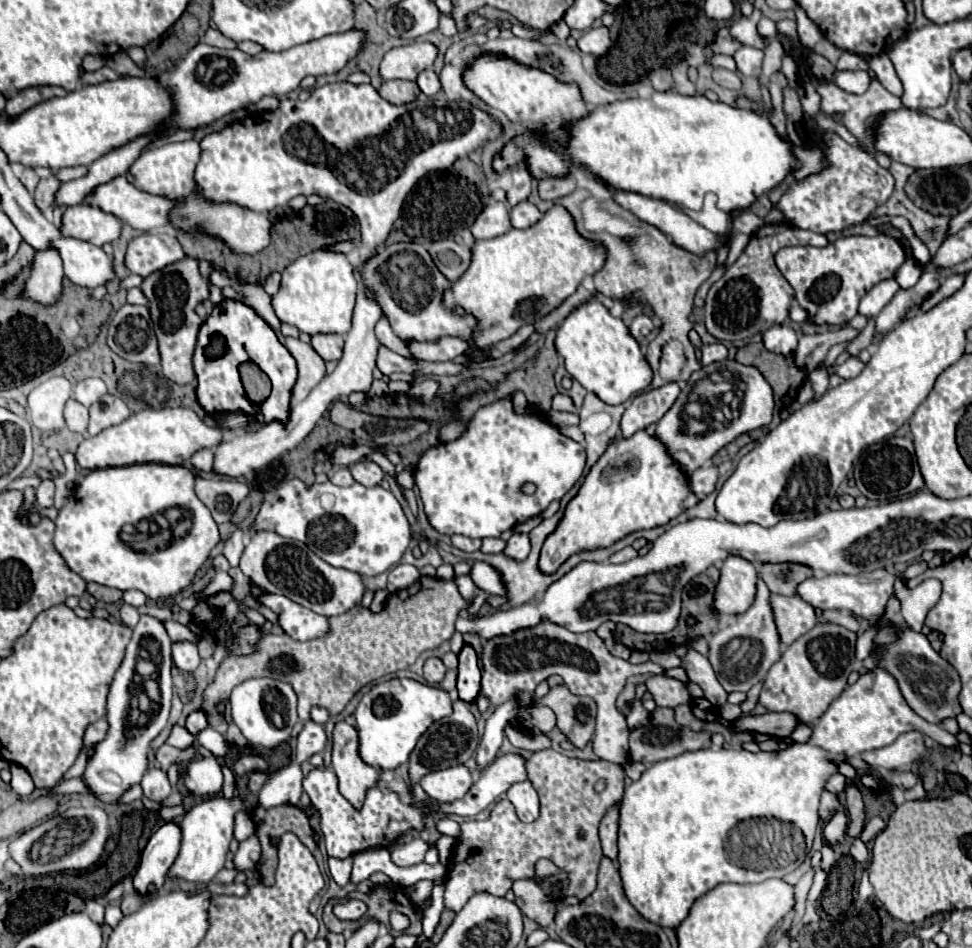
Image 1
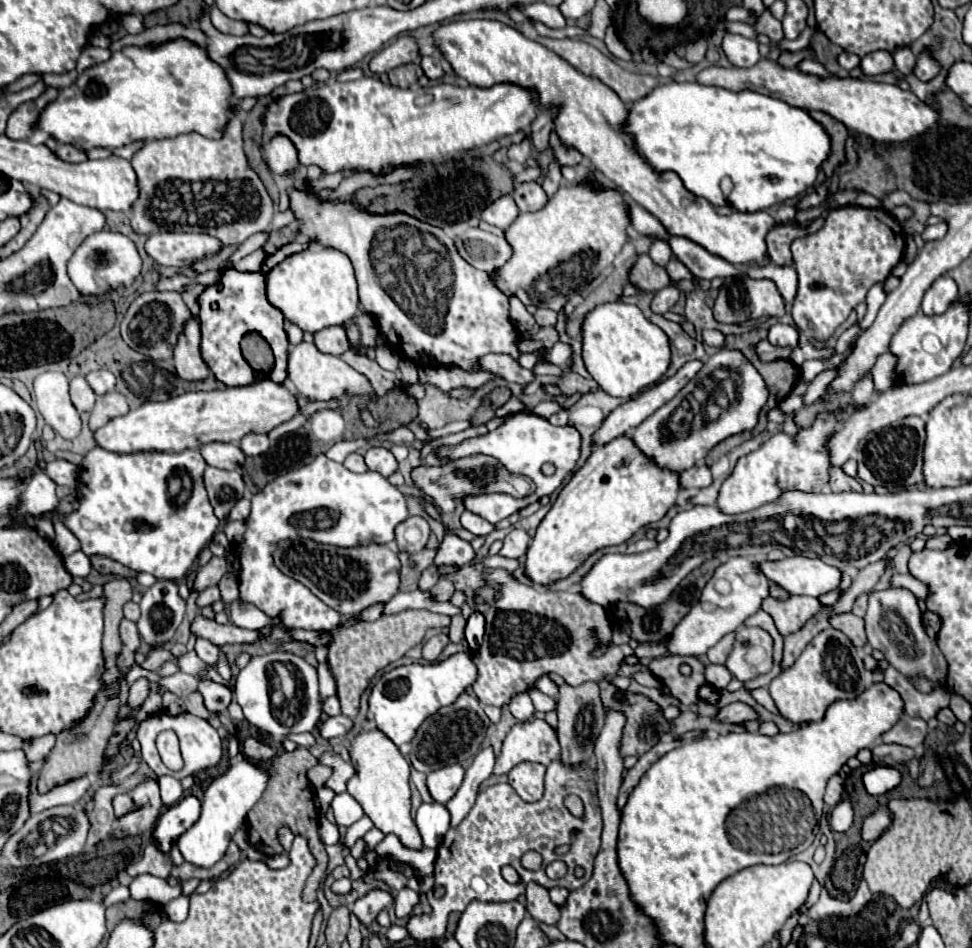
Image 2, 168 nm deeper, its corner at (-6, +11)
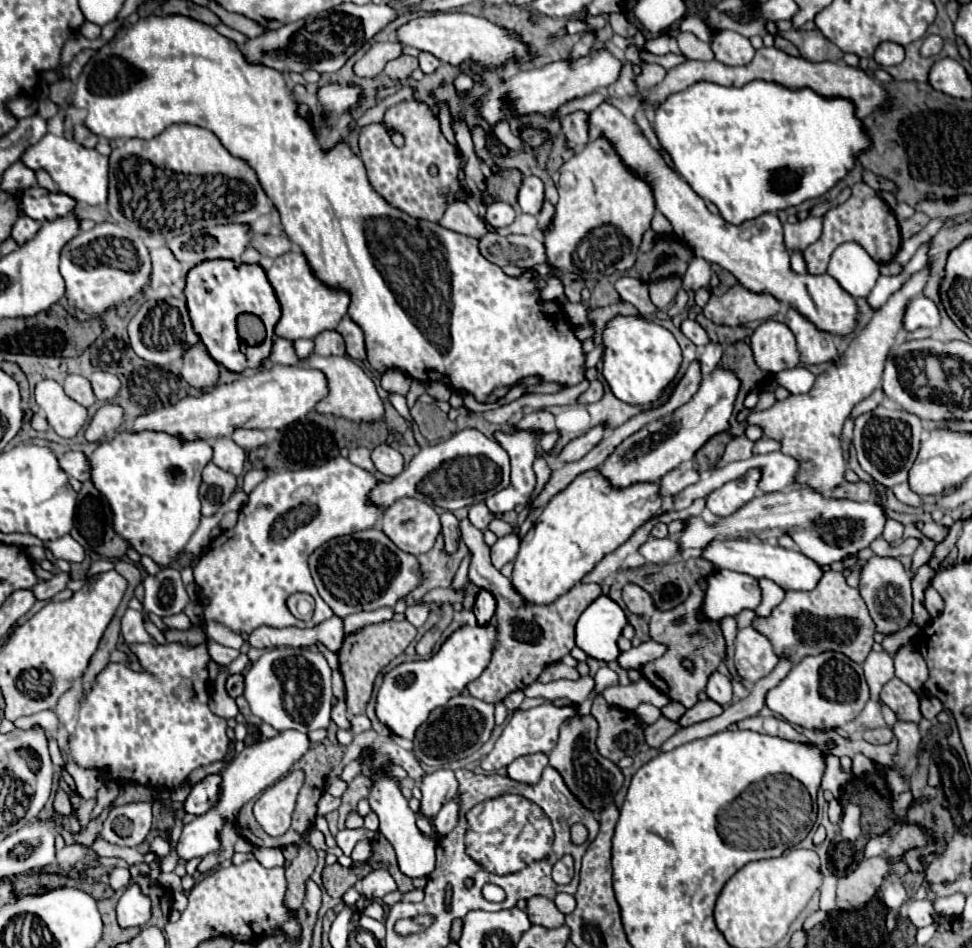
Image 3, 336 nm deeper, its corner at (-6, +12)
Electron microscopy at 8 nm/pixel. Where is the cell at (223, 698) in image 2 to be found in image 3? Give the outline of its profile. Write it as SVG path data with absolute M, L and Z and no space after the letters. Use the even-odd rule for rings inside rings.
M229 675L225 687L227 687L229 697L237 699L237 697L243 693L243 675Z

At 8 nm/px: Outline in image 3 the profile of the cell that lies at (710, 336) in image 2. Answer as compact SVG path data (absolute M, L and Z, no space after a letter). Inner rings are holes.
M693 319L683 321L681 331L683 331L683 335L685 335L685 337L689 337L689 339L699 347L699 349L701 349L701 347L705 347L705 345L709 343L709 335L707 335L707 331L705 331L697 321L693 321Z

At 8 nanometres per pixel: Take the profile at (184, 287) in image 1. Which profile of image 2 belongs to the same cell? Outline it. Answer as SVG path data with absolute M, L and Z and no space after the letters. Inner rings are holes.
M195 318L185 324L185 332L175 346L175 370L183 380L205 380L211 370L199 352L199 322Z

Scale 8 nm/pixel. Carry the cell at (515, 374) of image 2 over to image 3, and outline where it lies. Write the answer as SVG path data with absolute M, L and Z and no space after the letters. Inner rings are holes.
M591 381L589 387L587 387L587 391L581 393L581 395L577 397L577 403L581 403L581 405L589 405L589 403L599 401L601 397L603 397L603 385L601 385L599 381Z

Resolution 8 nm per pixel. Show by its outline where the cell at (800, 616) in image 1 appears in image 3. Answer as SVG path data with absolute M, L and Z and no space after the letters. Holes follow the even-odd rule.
M825 575L813 591L787 591L783 603L767 619L755 619L753 625L763 633L779 657L799 663L807 655L823 651L841 651L857 663L863 663L873 647L875 625L857 589L849 587L837 575Z

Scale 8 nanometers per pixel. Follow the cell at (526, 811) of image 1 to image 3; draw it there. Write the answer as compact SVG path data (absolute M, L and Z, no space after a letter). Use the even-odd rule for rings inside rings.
M535 753L535 755L525 755L525 757L515 759L507 767L507 771L513 781L525 783L525 785L535 785L541 779L541 773L547 767L547 763L549 761L547 761L545 753Z

